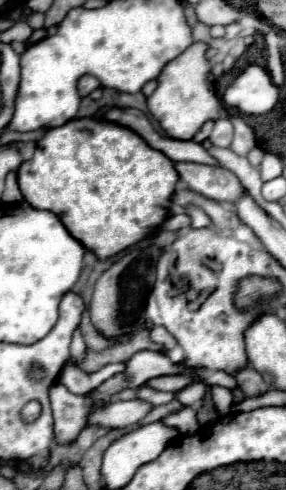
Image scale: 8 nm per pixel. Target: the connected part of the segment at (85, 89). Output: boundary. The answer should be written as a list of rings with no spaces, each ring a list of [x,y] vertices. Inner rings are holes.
[[[82,76],[78,80],[78,94],[80,96],[88,96],[92,90],[96,90],[100,86],[100,82],[94,76]]]

